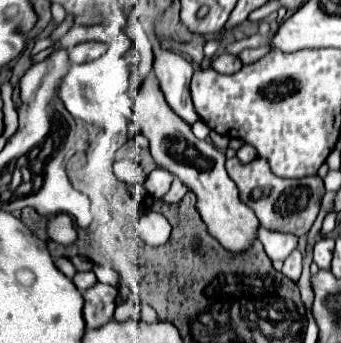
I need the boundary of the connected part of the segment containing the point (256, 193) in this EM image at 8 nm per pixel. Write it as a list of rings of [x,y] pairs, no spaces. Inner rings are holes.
[[[236,157],[226,161],[226,171],[230,175],[230,179],[236,183],[236,187],[240,189],[240,199],[242,203],[246,203],[258,217],[260,225],[268,231],[278,231],[278,233],[292,233],[296,237],[302,237],[310,231],[314,219],[318,217],[318,209],[316,209],[316,201],[320,201],[324,197],[324,183],[322,177],[318,175],[310,175],[310,177],[302,177],[302,179],[282,179],[276,177],[270,167],[268,161],[262,157],[256,157],[250,163],[240,163]]]

